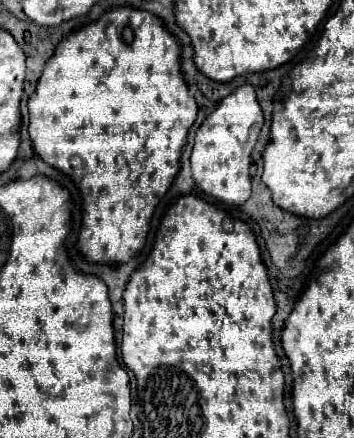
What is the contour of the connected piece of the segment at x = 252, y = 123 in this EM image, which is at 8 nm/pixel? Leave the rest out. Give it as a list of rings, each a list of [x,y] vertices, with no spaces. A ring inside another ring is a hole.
[[[241,85],[231,95],[219,101],[217,109],[197,129],[191,153],[191,173],[201,191],[229,205],[241,205],[249,199],[251,151],[259,139],[261,127],[263,127],[263,109],[257,101],[253,85]]]

